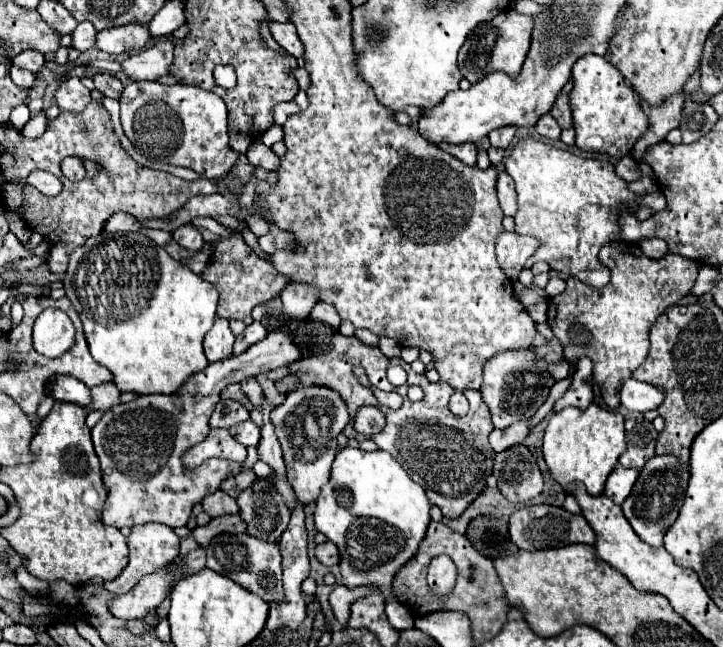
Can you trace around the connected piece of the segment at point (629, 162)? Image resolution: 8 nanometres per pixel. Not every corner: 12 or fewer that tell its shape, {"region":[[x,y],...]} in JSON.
{"region":[[632,156],[620,158],[616,176],[626,182],[640,180],[642,172]]}

